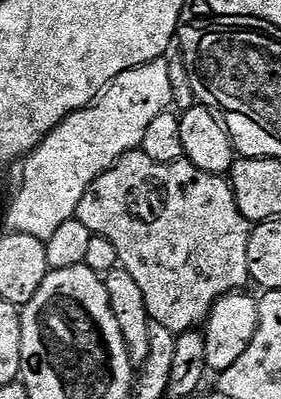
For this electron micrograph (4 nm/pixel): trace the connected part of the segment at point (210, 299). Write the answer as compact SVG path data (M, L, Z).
M130 151L123 155L118 163L112 165L108 171L101 173L87 187L85 197L81 197L81 205L77 205L75 218L89 229L92 235L105 237L117 248L117 257L120 264L132 275L133 281L141 288L141 294L145 297L145 309L151 314L151 321L157 322L171 330L176 335L182 335L184 331L194 331L206 320L211 313L211 307L222 295L230 295L233 291L243 291L249 283L249 237L251 236L252 224L243 216L241 209L237 209L235 190L230 182L222 175L210 175L201 169L197 169L186 158L178 159L176 163L162 163L153 161L142 151Z

